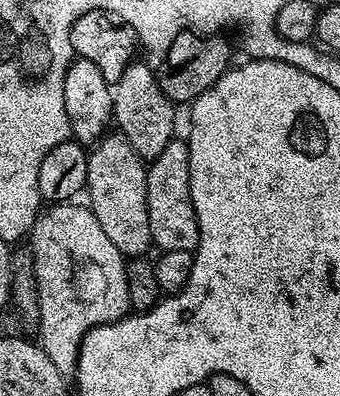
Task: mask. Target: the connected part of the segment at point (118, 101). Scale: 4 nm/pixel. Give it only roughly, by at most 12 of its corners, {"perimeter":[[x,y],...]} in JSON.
{"perimeter":[[132,60],[114,82],[118,132],[141,158],[176,136],[156,70]]}

